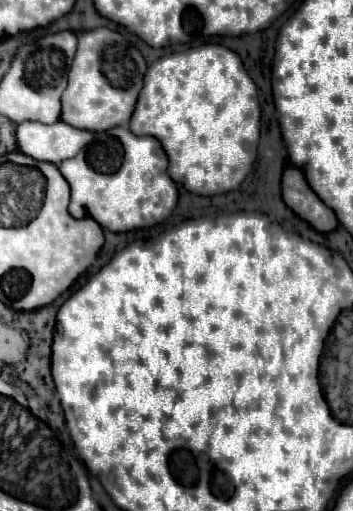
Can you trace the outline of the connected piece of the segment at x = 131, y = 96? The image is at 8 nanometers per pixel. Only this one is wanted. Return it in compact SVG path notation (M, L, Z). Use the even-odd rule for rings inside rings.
M96 28L78 36L78 54L70 66L68 86L62 94L60 120L90 132L110 130L110 126L124 126L130 122L136 98L142 88L146 62L136 48L132 48L122 34L108 28Z

